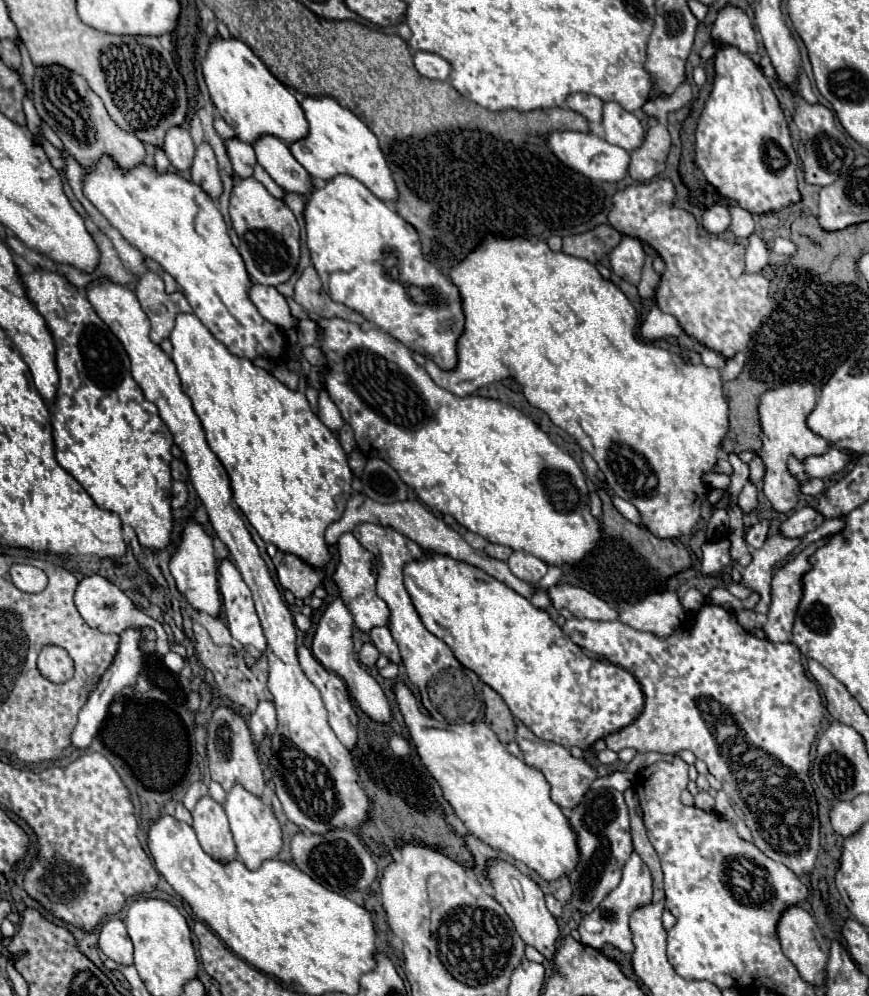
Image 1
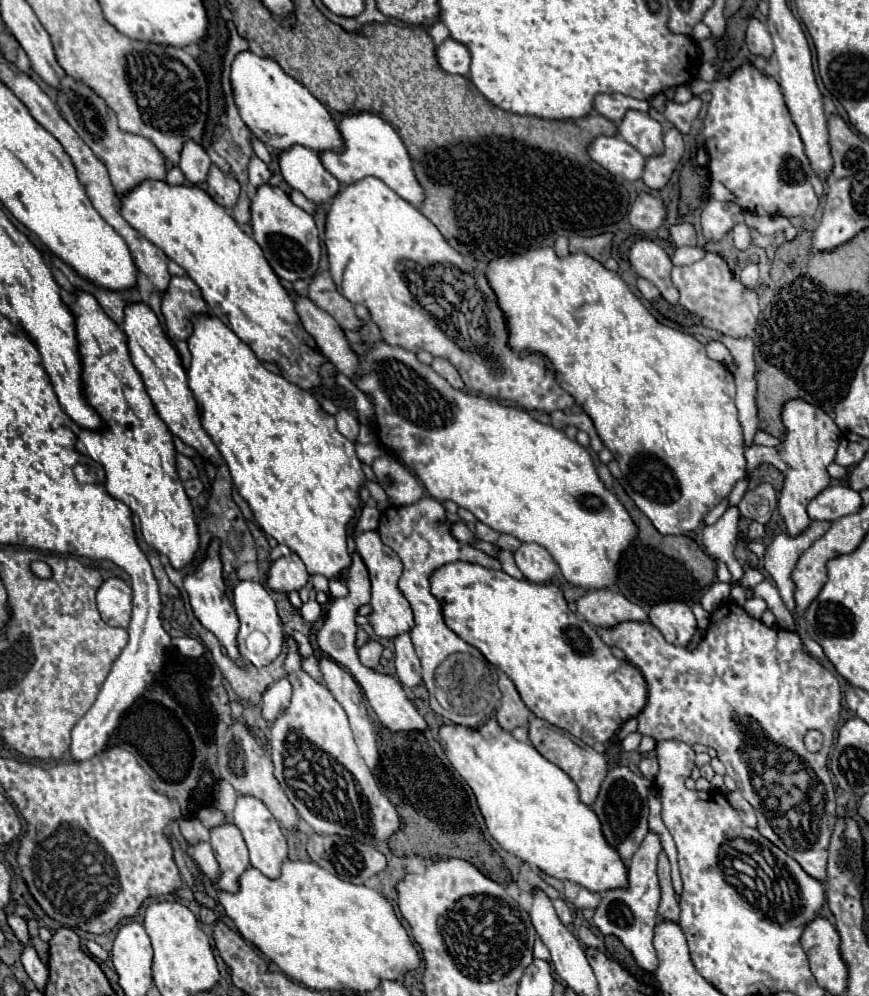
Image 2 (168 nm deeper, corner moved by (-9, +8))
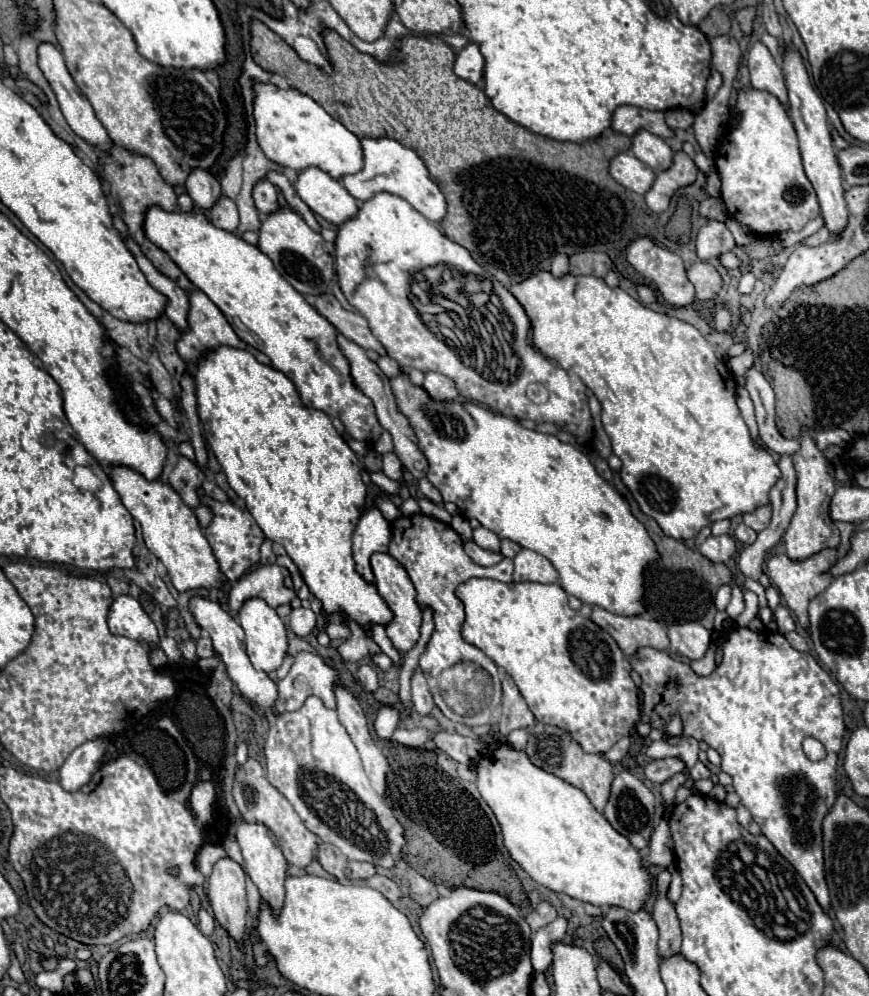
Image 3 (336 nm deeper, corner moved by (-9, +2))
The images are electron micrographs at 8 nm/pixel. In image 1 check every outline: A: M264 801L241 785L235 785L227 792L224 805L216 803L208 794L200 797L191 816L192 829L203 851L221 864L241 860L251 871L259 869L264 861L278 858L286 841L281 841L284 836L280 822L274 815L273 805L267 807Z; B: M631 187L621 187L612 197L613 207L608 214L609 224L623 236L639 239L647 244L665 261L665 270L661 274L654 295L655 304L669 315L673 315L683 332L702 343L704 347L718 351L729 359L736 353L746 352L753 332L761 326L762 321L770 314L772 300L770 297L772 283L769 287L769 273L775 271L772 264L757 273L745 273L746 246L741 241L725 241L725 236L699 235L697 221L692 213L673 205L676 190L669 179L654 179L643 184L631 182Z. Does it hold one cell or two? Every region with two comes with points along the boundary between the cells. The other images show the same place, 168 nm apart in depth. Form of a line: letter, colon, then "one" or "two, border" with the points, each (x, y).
A: two, border (222, 805), (230, 832), (238, 859)
B: one

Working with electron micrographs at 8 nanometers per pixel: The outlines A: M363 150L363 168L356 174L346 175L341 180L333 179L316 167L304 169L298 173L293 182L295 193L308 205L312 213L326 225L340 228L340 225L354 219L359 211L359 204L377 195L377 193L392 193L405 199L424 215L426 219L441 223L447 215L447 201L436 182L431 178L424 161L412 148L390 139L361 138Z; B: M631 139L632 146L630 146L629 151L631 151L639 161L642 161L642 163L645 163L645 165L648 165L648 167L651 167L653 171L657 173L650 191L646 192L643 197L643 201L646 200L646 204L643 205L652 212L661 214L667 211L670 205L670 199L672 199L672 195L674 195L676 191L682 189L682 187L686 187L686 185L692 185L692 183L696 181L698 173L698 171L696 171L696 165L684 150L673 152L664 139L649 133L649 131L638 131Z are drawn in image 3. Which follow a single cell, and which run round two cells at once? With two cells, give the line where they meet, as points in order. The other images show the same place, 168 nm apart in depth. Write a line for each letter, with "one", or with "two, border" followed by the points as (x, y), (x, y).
A: two, border (341, 180), (341, 184), (360, 202)
B: two, border (675, 152), (669, 167), (657, 174)

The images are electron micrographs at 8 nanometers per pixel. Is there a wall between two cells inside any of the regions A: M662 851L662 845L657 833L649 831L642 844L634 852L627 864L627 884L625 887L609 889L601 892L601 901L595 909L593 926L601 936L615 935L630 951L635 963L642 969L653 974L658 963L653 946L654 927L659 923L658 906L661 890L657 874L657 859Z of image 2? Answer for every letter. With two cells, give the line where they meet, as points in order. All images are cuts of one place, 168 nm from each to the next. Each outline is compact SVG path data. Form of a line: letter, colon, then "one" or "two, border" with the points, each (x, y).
A: one

